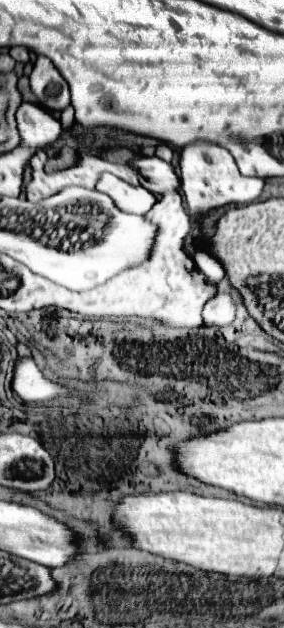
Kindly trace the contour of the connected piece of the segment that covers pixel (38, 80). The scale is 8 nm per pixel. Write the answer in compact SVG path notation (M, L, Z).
M37 56L31 72L31 90L45 108L65 110L69 104L69 86L47 56Z

